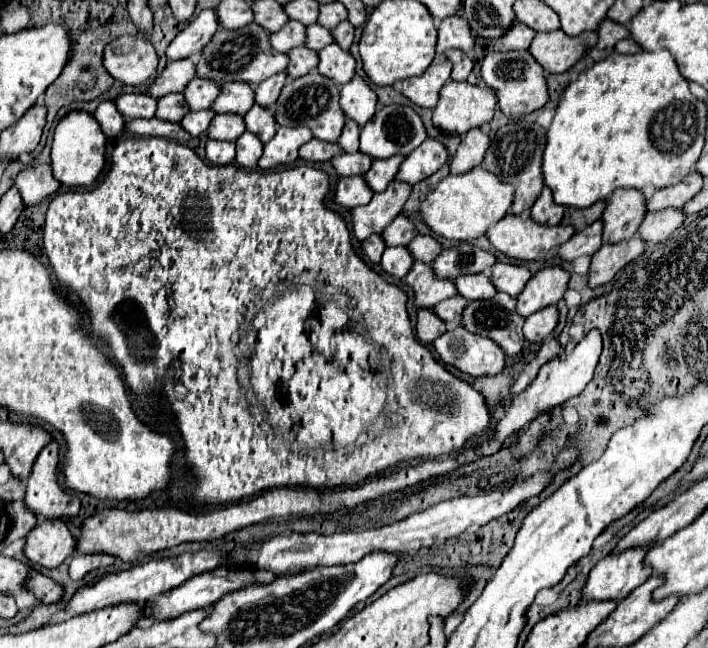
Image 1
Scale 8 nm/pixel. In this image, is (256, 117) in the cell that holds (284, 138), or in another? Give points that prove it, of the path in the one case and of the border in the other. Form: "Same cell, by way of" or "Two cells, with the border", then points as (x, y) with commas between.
Two cells, with the border (264, 144), (267, 144), (274, 137), (274, 134), (276, 133), (278, 126)

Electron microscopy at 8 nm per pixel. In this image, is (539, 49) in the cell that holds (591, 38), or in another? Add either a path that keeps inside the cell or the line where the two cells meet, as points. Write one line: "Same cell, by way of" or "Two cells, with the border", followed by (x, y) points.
Same cell, by way of (560, 55)

